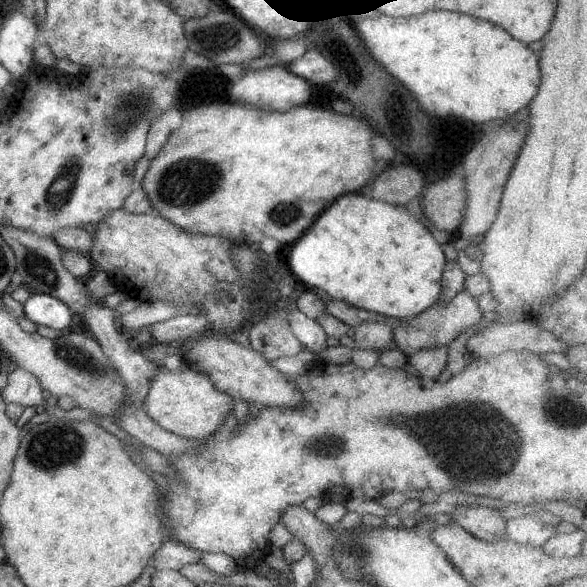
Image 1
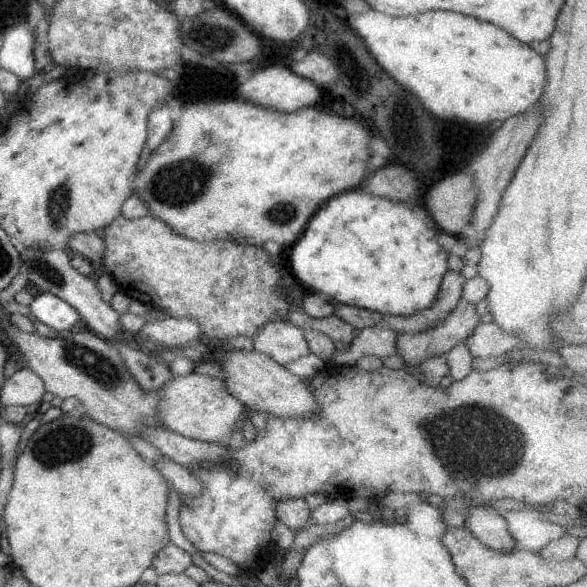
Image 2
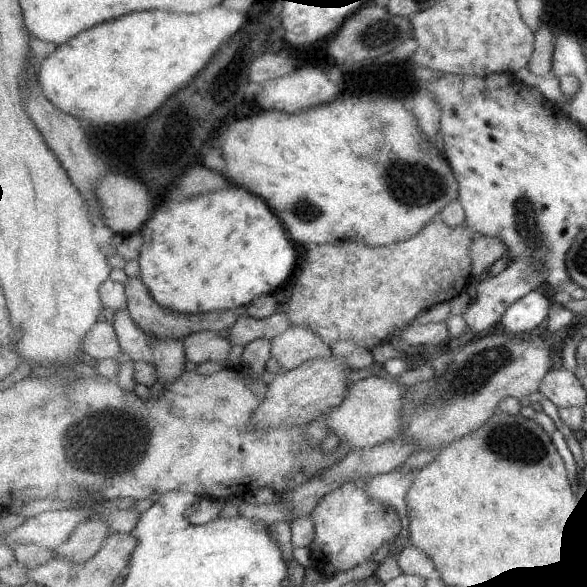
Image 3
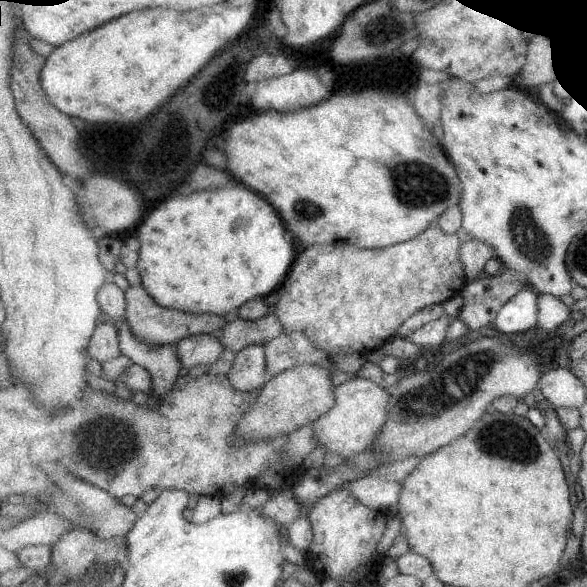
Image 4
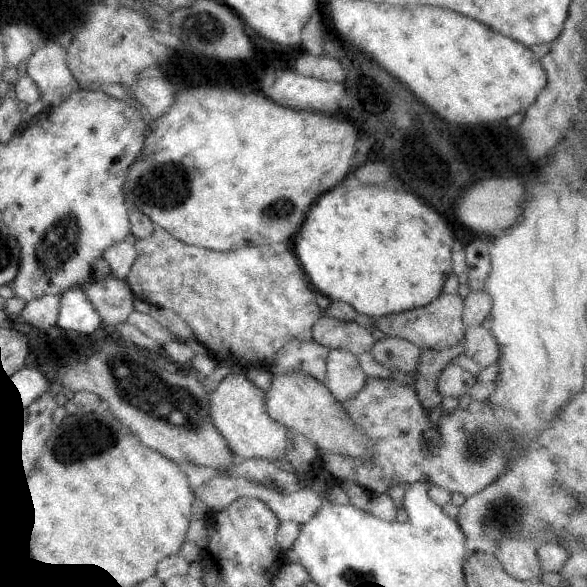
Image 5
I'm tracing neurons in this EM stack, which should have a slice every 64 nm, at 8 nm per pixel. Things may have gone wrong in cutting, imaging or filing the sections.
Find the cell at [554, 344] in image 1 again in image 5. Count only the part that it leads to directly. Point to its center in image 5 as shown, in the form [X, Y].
[479, 344]

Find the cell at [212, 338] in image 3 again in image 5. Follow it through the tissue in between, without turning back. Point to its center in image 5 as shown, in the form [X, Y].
[397, 354]

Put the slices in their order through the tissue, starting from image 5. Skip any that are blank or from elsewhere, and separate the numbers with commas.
5, 4, 3, 2, 1

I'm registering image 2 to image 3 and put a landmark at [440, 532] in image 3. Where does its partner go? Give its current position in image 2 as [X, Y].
[146, 532]

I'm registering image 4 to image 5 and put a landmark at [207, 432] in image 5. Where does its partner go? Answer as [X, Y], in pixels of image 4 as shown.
[379, 432]

